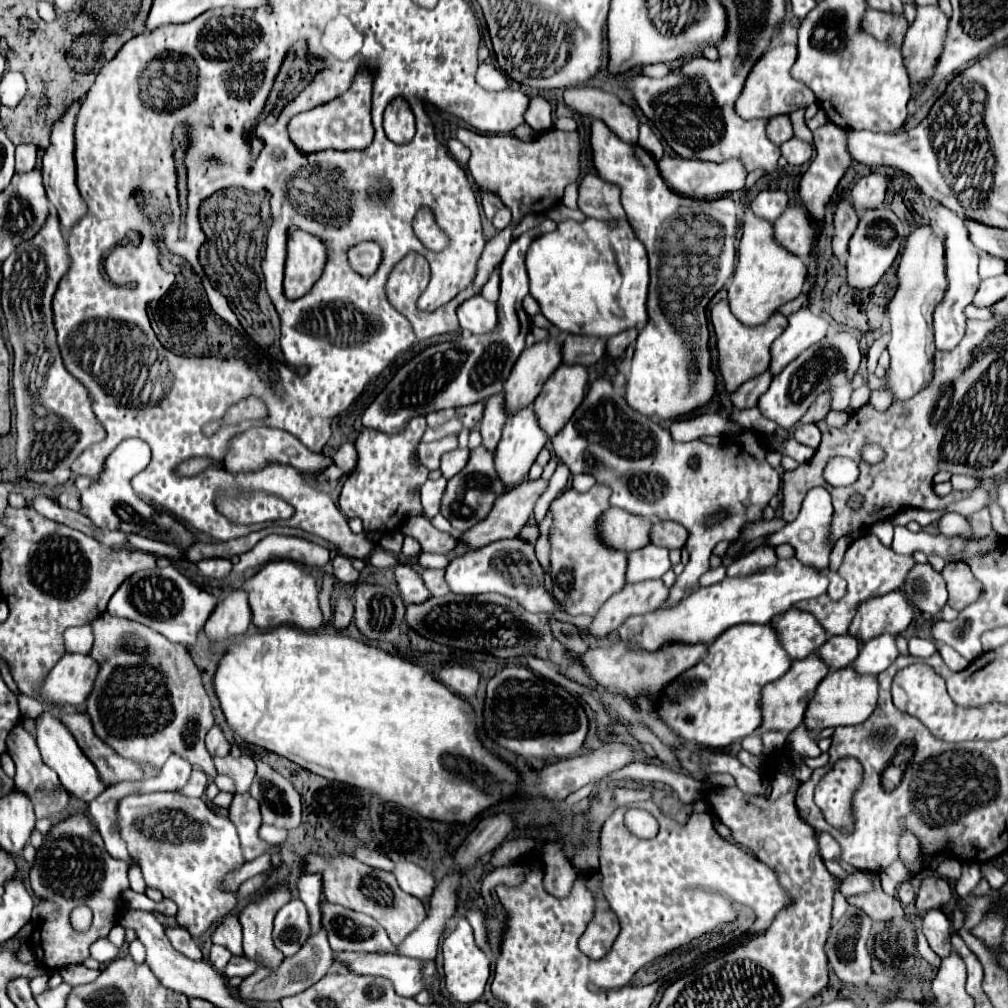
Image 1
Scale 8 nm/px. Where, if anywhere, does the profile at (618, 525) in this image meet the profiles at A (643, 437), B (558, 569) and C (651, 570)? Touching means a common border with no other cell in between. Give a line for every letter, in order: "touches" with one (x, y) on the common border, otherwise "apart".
A: touches (631, 512)
B: touches (602, 537)
C: touches (639, 548)

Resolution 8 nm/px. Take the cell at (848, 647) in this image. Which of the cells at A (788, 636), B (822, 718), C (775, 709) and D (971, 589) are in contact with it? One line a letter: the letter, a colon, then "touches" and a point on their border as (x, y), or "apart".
A: touches (823, 644)
B: touches (842, 667)
C: touches (823, 660)
D: apart

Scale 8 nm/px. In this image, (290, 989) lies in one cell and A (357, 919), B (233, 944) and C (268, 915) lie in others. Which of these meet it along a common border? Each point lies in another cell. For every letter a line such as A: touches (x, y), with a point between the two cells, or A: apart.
A: touches (328, 940)
B: apart
C: touches (270, 969)

